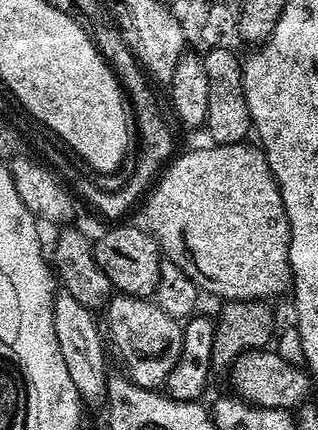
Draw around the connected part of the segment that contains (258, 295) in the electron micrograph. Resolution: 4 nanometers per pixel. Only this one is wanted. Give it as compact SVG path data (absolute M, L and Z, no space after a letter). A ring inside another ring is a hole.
M236 142L230 146L219 146L216 144L205 144L202 150L189 150L186 154L178 153L166 165L163 173L156 179L155 185L148 191L147 197L144 199L145 218L147 229L153 235L158 246L161 247L161 253L166 259L175 264L179 264L179 268L183 268L183 272L187 272L187 276L191 276L191 280L197 286L198 291L214 294L220 300L232 300L235 302L252 302L254 300L273 300L276 294L281 294L290 289L291 271L289 269L289 221L287 220L287 212L283 204L283 196L277 187L277 181L273 178L273 173L269 167L269 162L265 158L265 151L256 145L242 144Z

